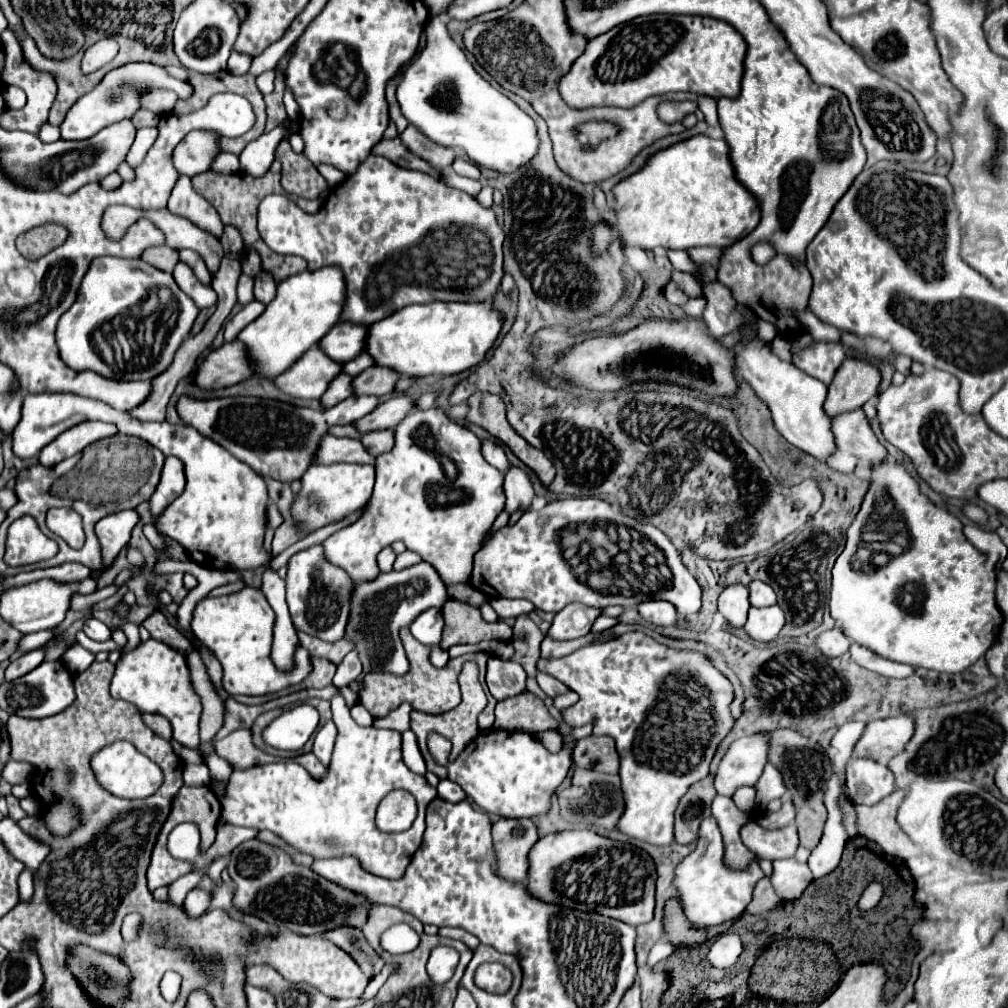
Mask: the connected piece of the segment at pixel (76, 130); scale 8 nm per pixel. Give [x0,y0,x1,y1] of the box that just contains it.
[60,63,192,141]

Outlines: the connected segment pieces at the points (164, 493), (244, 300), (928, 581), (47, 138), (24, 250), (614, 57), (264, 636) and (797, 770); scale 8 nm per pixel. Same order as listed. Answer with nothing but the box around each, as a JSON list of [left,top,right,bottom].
[[150,457,186,517],[238,275,254,305],[828,459,998,673],[38,123,60,143],[16,223,68,259],[560,15,746,109],[190,587,310,695],[770,729,830,849]]

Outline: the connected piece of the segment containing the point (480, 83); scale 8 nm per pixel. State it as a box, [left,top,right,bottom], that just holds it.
[396,19,540,173]

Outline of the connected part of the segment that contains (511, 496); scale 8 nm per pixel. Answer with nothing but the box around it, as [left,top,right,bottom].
[504,465,534,513]

